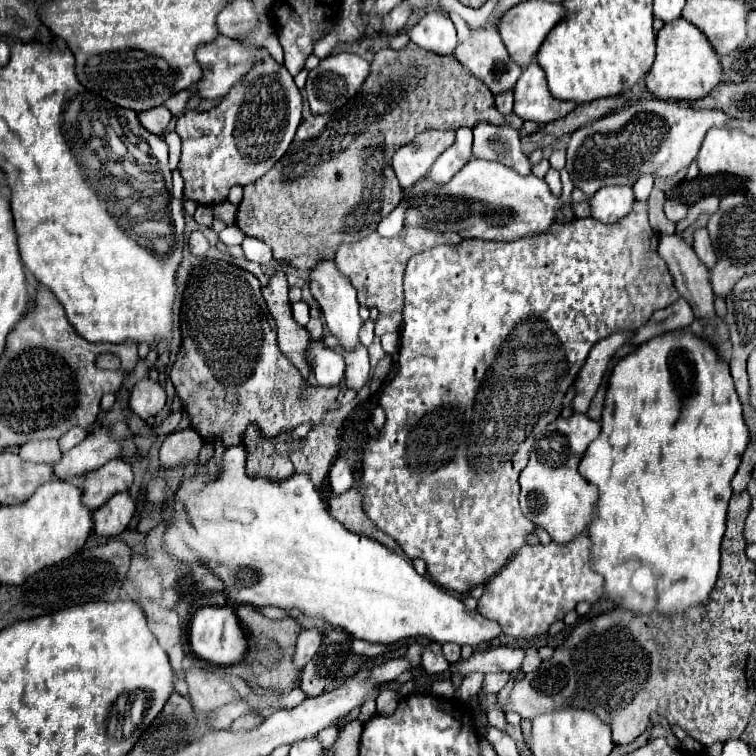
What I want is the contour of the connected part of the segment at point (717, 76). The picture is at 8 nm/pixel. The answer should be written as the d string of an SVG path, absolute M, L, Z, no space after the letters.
M677 18L671 24L665 24L657 34L657 58L651 70L645 76L645 84L649 92L659 100L685 102L699 100L707 96L719 82L723 82L723 72L719 64L719 56L707 44L707 38L699 28L691 22Z

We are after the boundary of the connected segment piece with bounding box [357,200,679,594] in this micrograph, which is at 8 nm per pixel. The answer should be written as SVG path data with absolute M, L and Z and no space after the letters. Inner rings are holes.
M635 200L631 214L615 224L601 224L593 218L581 218L567 224L555 222L549 230L521 240L493 242L493 240L463 240L459 246L435 246L431 250L415 254L405 270L405 308L403 330L399 348L399 372L383 388L379 404L385 410L385 424L377 440L369 440L363 448L361 480L357 490L363 494L363 510L377 524L379 530L397 540L401 550L413 560L421 558L427 564L431 578L445 590L469 592L477 584L491 580L509 558L525 544L525 536L533 532L535 524L527 520L519 506L519 474L527 466L533 438L543 432L561 414L561 402L565 392L575 382L577 372L585 364L589 350L595 342L625 330L641 328L655 310L667 308L679 298L673 284L673 276L667 270L663 258L657 254L659 236L653 232L647 220L647 202Z

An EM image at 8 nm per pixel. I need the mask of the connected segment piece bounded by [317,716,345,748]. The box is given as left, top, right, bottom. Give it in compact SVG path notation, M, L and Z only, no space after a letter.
M345 716L339 718L335 724L323 728L323 730L317 734L317 740L321 740L321 744L323 744L325 748L331 748L331 744L335 742L335 738L337 738L337 734L339 734L339 726L341 726L343 722L345 722Z

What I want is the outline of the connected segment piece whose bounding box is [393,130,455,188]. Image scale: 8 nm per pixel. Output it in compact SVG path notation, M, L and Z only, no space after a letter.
M425 130L417 134L409 144L399 148L393 156L393 168L401 188L409 188L413 182L423 178L435 158L445 152L455 140L451 130Z

